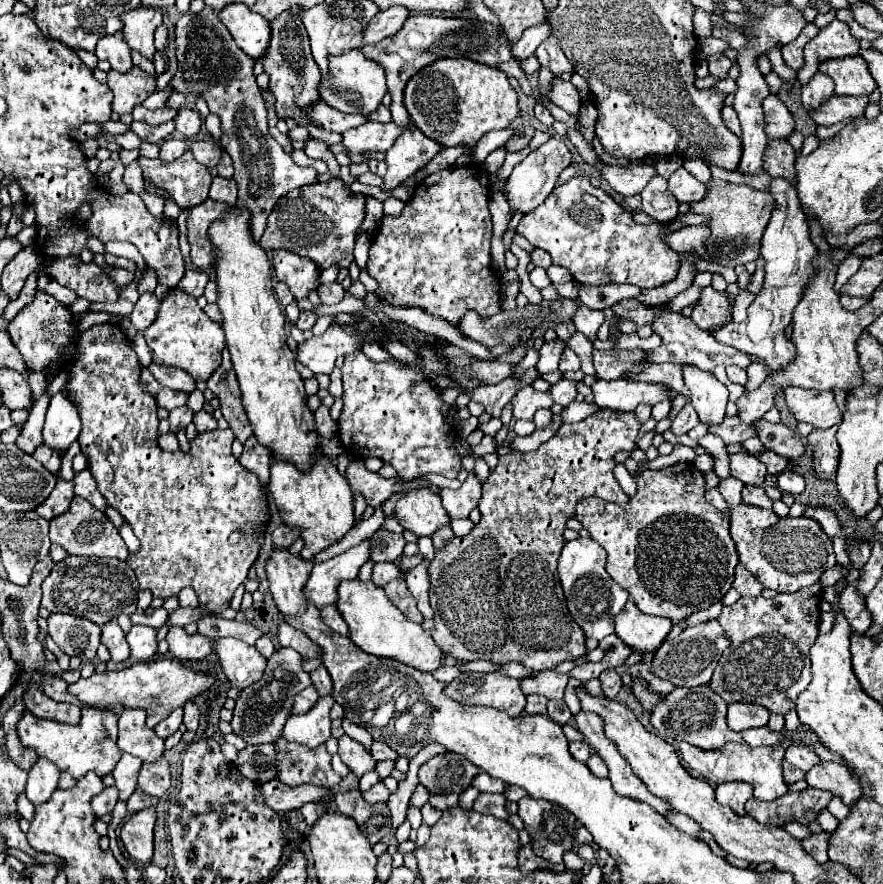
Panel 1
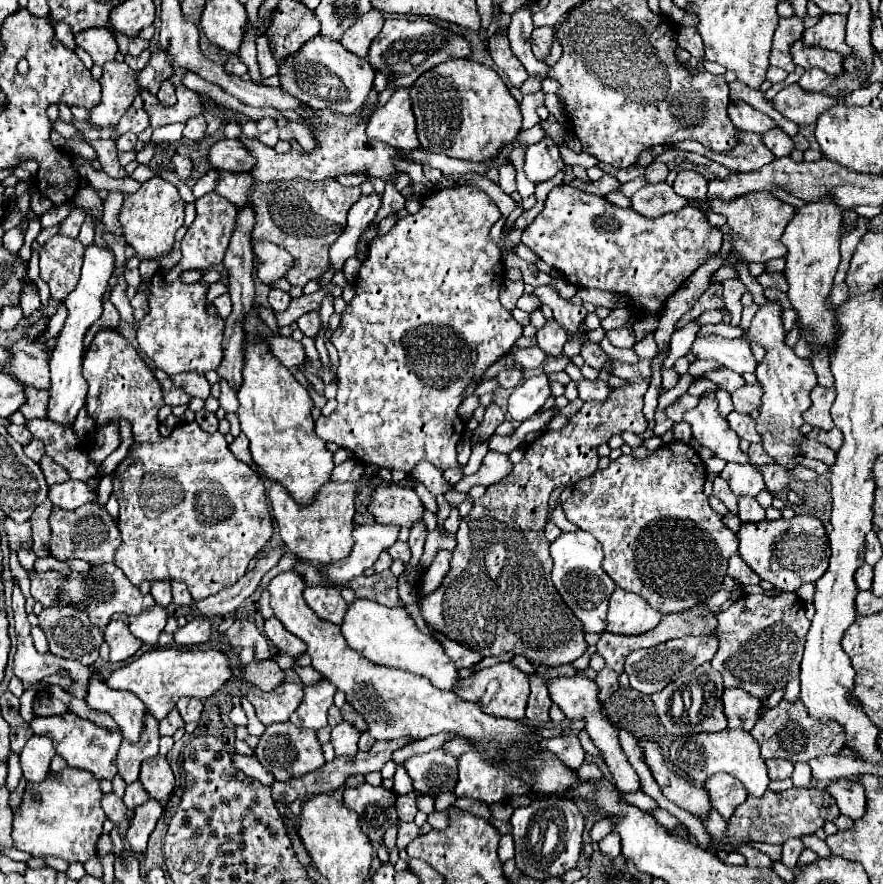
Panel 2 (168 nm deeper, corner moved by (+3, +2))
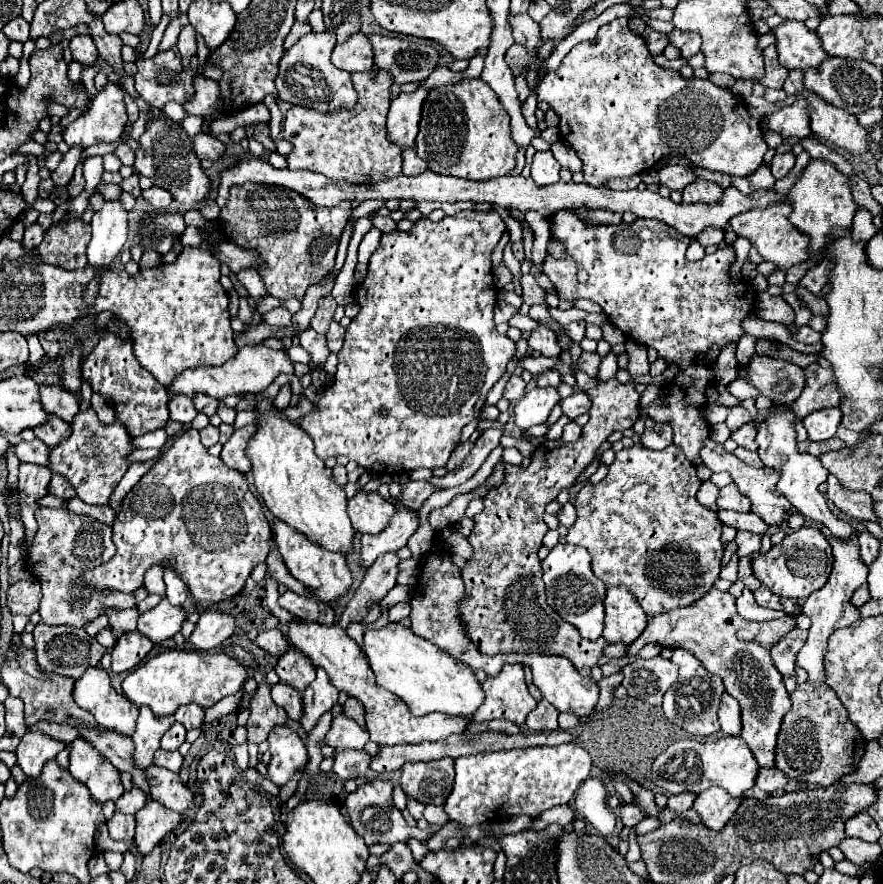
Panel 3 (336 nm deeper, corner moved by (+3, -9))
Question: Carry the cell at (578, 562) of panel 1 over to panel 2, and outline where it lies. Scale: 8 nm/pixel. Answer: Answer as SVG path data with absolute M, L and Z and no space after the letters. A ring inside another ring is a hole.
M583 530L563 532L551 544L551 558L553 558L553 584L561 594L563 602L583 622L585 632L603 632L607 626L607 604L615 590L615 584L601 568L603 560L601 544L589 532Z

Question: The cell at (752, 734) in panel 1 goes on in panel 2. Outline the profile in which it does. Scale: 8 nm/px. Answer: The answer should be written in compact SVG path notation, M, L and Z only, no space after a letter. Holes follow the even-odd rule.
M781 700L779 706L763 712L751 734L759 742L761 756L765 760L783 758L791 762L809 762L821 754L839 754L839 750L845 748L845 732L841 732L837 724L817 724L817 720L805 712L805 704L801 704L801 700L795 704Z

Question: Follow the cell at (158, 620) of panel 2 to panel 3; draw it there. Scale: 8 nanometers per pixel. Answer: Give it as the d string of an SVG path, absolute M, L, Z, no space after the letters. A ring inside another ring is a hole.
M161 599L161 603L149 611L145 611L139 617L139 633L143 633L149 641L161 643L165 639L171 639L185 619L185 613L181 607L173 607L167 599Z

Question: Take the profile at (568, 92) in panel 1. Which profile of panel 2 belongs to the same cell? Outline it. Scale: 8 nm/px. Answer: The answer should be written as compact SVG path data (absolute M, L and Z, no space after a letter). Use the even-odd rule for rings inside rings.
M525 6L525 8L519 8L517 12L513 12L511 22L509 22L509 26L507 26L507 38L509 38L511 50L513 50L513 54L521 60L521 64L525 66L525 70L529 72L529 76L539 74L541 78L545 78L545 72L547 72L549 66L533 56L531 46L529 46L531 30L533 30L531 8Z

